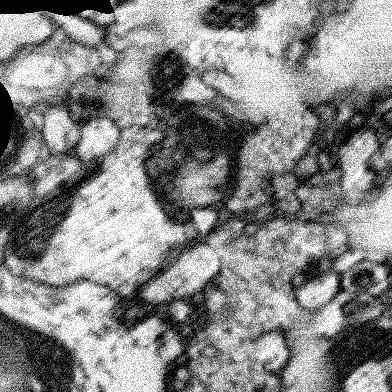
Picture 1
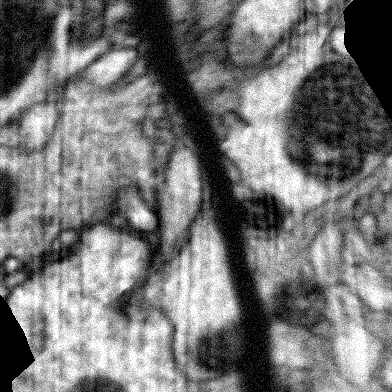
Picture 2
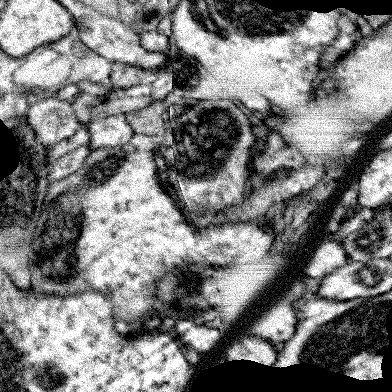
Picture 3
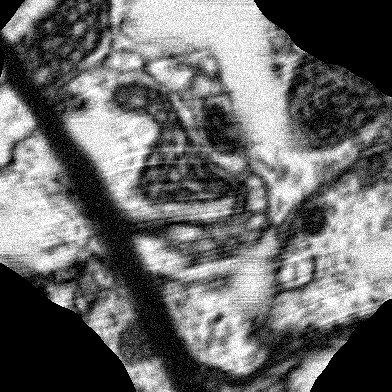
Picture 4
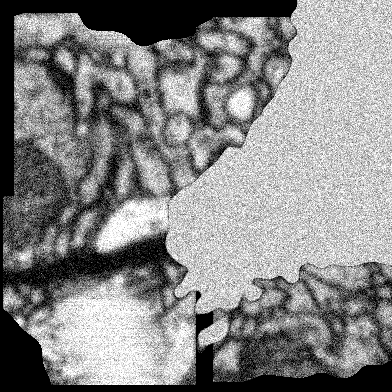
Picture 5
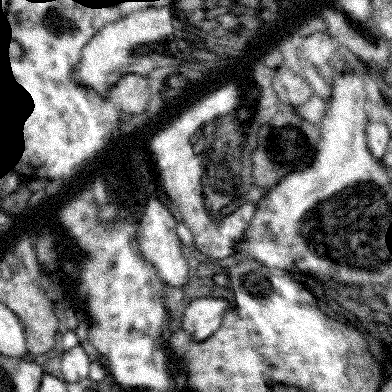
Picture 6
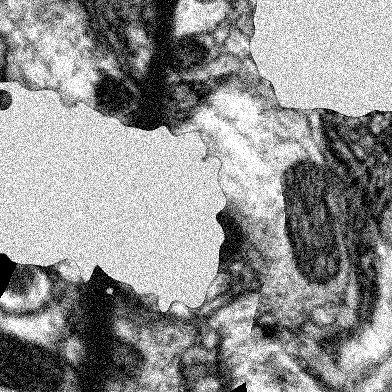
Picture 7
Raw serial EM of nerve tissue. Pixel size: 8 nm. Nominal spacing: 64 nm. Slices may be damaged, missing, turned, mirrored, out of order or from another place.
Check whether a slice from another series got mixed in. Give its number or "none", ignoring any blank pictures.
5

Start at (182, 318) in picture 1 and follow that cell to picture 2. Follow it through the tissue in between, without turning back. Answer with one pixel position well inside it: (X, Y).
(144, 218)

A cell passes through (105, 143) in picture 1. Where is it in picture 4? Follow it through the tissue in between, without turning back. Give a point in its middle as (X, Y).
(170, 74)

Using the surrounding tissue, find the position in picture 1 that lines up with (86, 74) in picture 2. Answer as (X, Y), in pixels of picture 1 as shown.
(317, 304)

